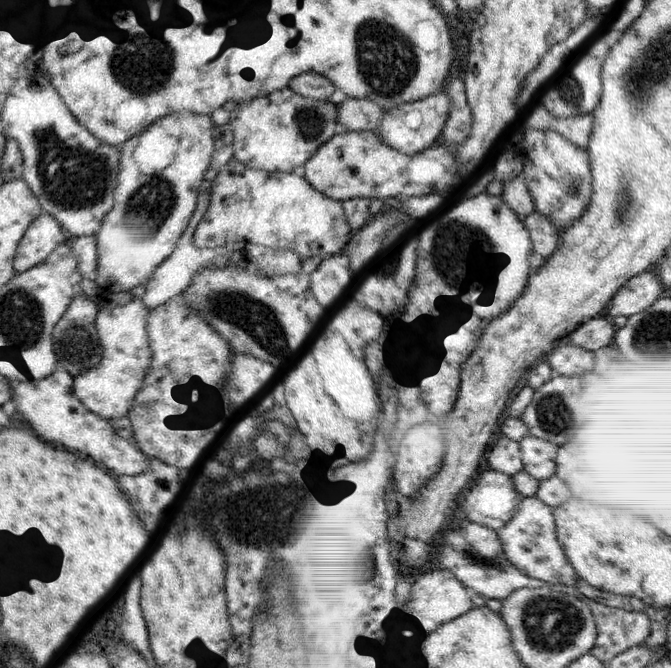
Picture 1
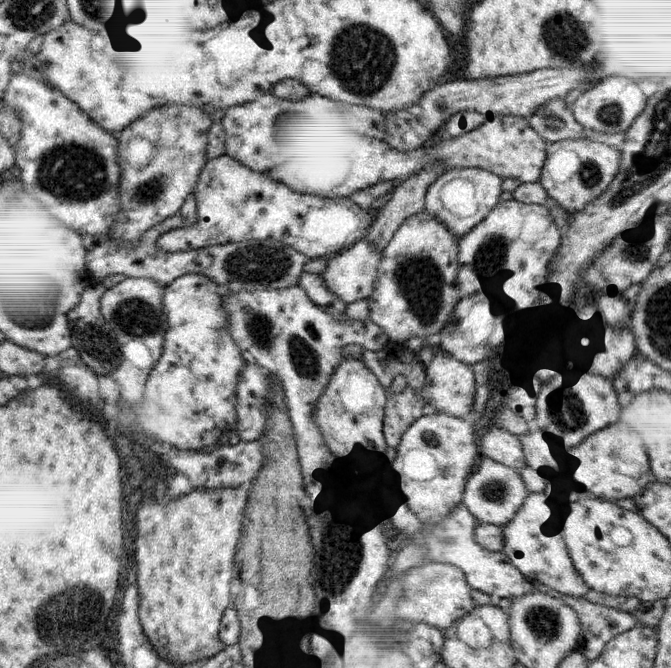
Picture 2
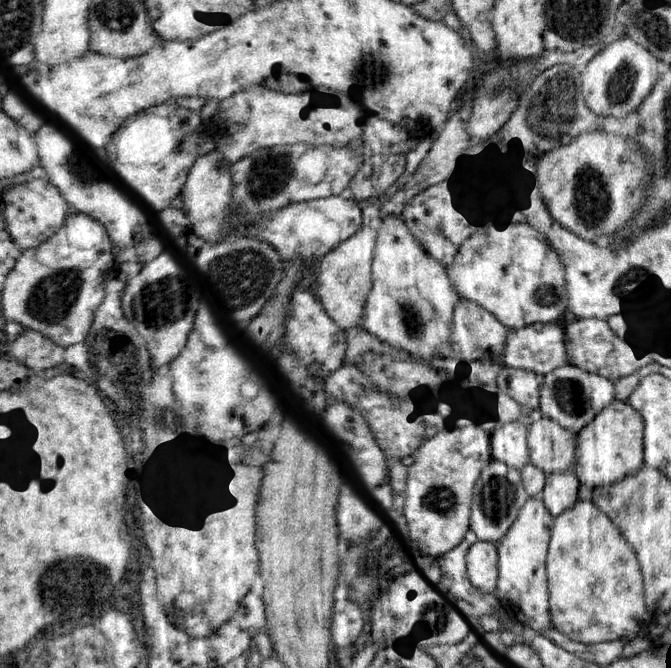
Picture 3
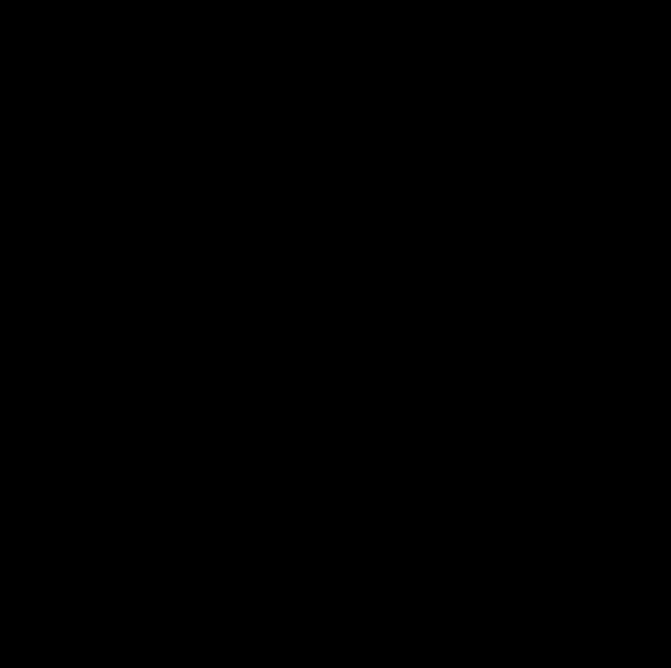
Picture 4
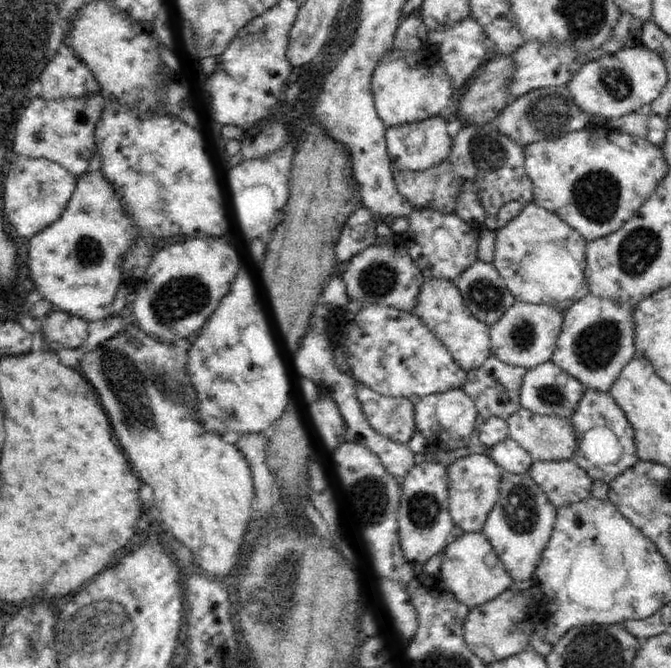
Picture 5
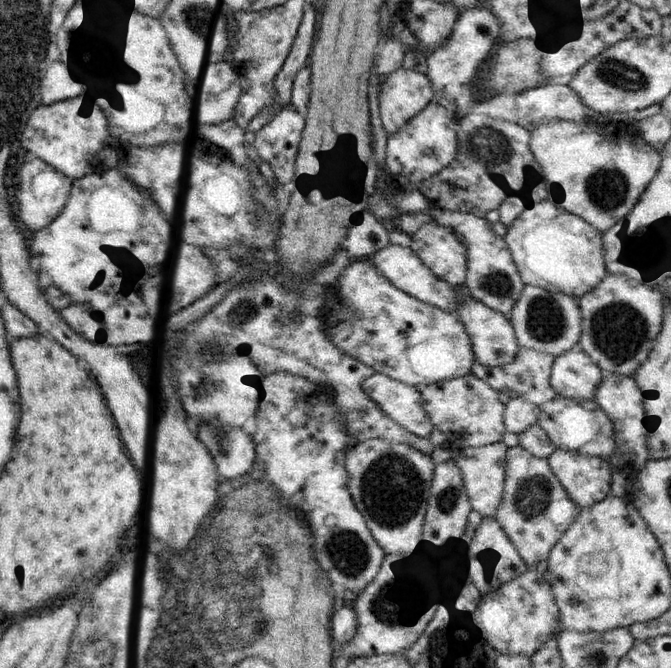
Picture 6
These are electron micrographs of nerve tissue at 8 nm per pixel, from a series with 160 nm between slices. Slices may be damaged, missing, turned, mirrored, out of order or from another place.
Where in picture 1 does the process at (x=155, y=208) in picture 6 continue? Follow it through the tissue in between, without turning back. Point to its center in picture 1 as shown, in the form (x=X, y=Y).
(x=16, y=328)

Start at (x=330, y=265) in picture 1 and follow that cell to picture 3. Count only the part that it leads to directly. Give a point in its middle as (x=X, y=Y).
(x=344, y=279)

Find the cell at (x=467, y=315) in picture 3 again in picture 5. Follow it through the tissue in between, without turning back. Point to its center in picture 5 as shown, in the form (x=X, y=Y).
(x=484, y=290)

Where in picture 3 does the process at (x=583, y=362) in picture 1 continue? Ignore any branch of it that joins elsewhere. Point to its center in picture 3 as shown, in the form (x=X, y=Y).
(x=587, y=335)

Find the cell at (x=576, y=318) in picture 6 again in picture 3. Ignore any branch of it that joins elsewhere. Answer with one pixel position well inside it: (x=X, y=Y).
(x=523, y=342)

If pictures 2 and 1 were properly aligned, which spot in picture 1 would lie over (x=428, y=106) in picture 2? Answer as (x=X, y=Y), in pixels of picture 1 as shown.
(x=445, y=111)

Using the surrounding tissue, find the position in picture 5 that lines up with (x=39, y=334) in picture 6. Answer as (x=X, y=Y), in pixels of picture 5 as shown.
(x=32, y=333)

